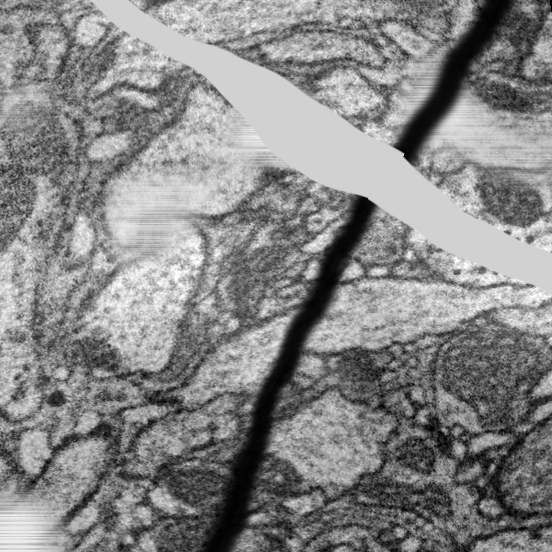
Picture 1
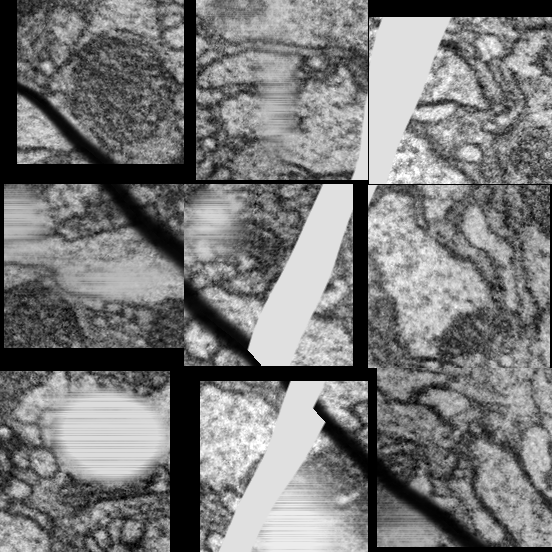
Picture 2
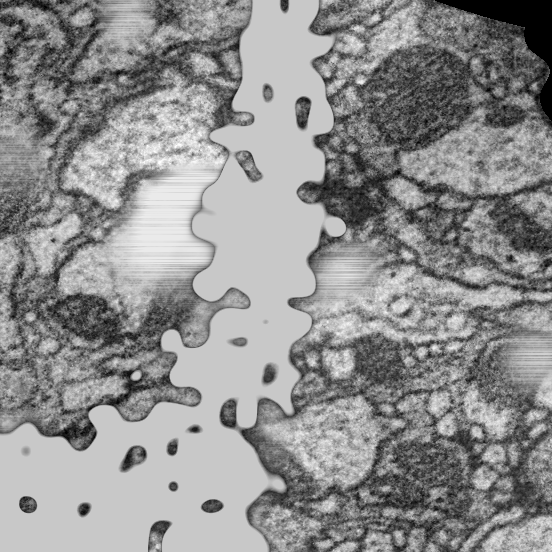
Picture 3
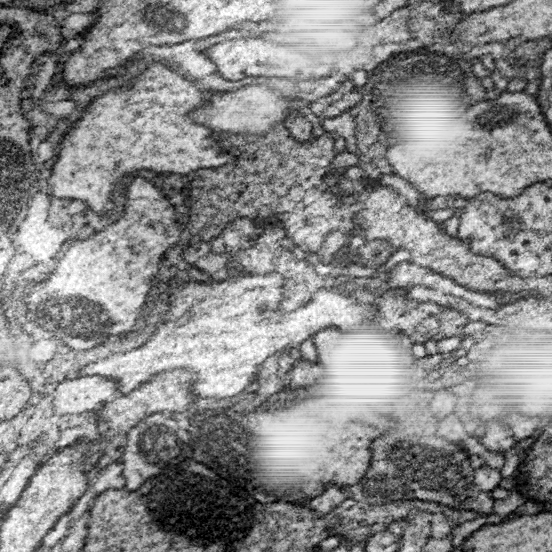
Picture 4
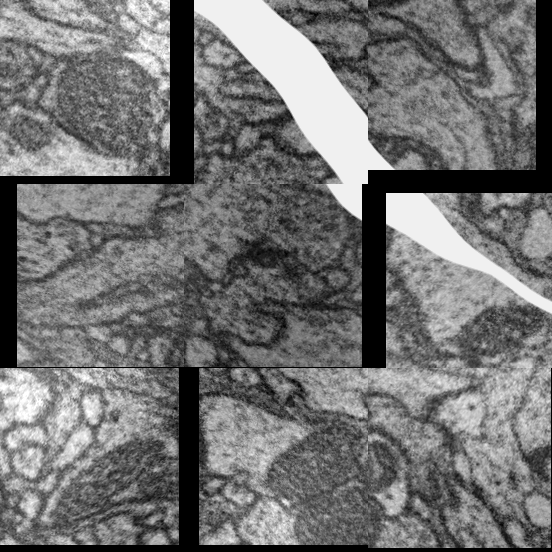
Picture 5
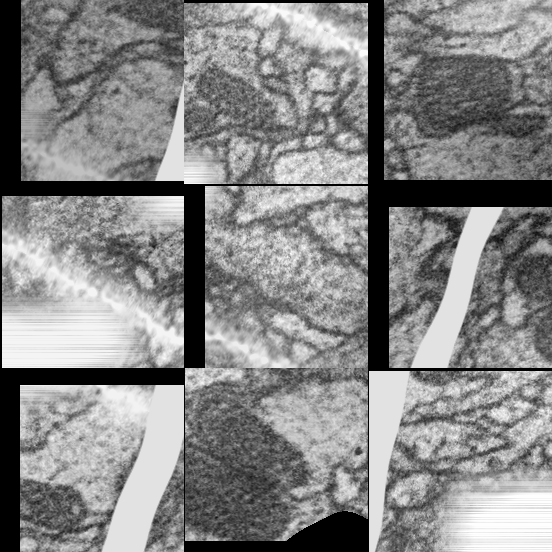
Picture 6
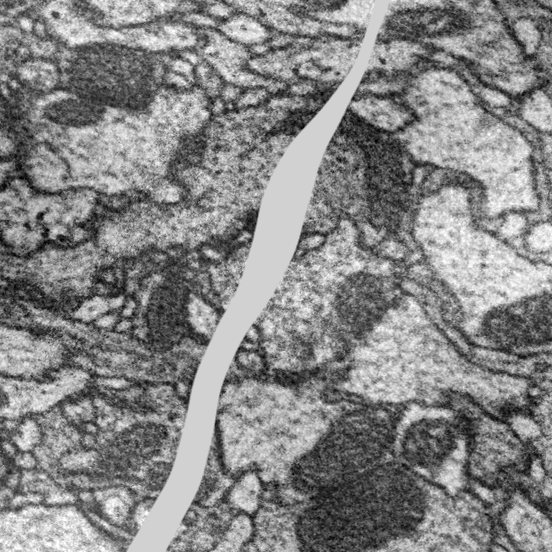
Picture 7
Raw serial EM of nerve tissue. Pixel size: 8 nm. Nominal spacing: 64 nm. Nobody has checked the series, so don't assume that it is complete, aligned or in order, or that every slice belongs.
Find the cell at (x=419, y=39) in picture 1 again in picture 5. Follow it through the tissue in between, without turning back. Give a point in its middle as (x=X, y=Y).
(x=217, y=53)

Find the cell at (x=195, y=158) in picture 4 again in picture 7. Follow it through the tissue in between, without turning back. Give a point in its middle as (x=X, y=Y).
(x=452, y=131)

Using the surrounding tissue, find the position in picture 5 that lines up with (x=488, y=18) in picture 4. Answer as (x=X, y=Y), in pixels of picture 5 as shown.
(x=37, y=23)

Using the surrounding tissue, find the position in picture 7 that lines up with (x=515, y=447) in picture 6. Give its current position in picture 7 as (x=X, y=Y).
(x=223, y=68)

